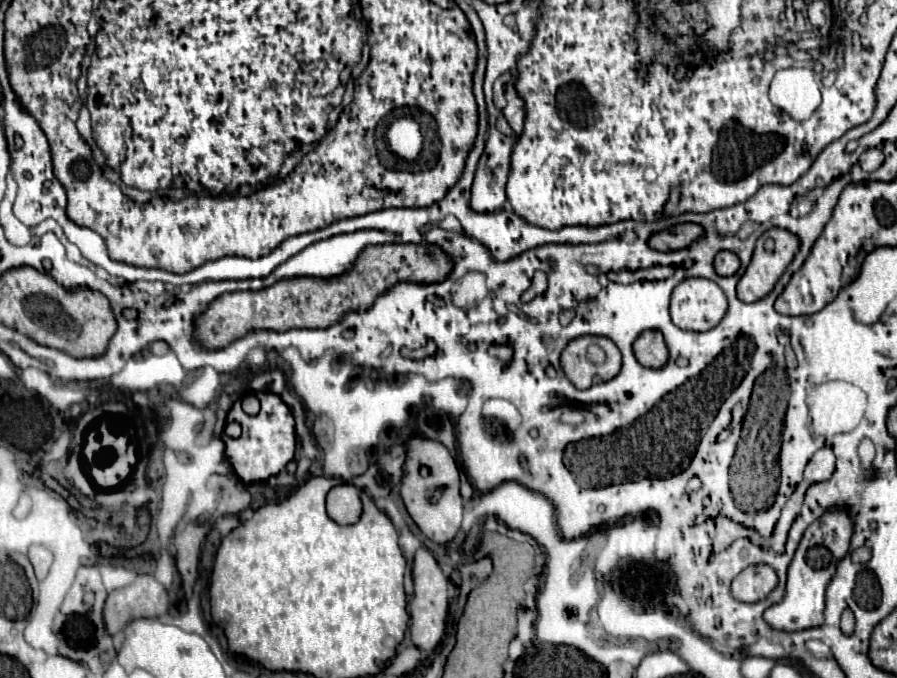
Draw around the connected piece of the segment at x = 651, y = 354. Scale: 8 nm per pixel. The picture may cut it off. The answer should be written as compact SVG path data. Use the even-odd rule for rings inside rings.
M643 332L635 344L633 344L635 356L641 366L645 368L663 368L669 360L669 350L665 346L663 334L661 332Z

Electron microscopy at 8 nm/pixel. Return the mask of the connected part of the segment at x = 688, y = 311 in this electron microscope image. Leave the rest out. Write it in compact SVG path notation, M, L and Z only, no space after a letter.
M705 278L683 280L671 296L673 324L683 330L705 332L715 328L727 312L723 290Z

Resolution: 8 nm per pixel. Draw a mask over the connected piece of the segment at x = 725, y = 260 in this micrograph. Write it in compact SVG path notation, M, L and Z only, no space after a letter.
M719 252L715 256L715 270L719 276L733 276L739 270L741 262L733 252Z

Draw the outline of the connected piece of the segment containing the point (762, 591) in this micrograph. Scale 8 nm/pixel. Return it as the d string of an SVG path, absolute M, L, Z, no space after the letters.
M761 564L761 566L749 566L745 568L745 572L741 572L733 584L731 584L731 592L739 602L759 602L765 600L773 588L777 586L777 574L773 572L771 566Z

